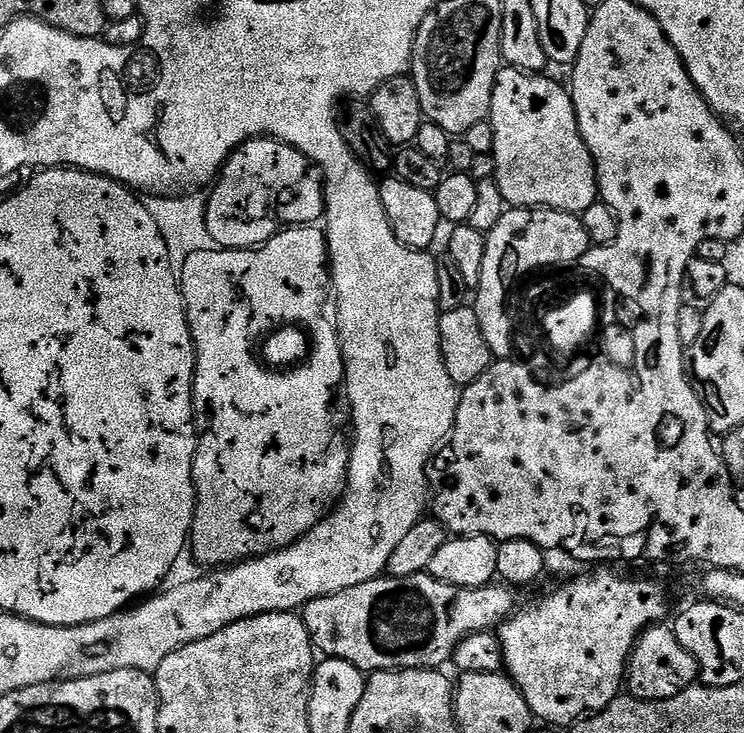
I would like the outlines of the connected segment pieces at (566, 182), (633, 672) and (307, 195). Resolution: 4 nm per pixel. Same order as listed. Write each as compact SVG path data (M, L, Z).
M501 67L496 85L494 86L494 98L492 99L492 115L490 123L494 126L494 150L492 156L496 159L495 182L498 190L502 190L502 198L506 198L509 206L514 208L553 208L559 212L571 212L579 214L592 205L597 203L598 189L596 186L596 163L592 160L590 150L580 133L576 111L572 105L572 93L567 87L564 88L556 80L551 80L548 74L533 74L522 72L519 68Z
M653 626L640 635L636 648L628 659L626 688L638 700L669 700L682 694L682 690L693 687L699 674L700 667L694 654L690 654L690 650L686 650L682 642L678 642L671 627Z
M258 136L245 142L231 156L232 164L228 164L228 172L224 172L224 180L220 180L216 196L212 196L212 208L208 208L208 224L212 224L212 233L221 243L255 244L256 240L264 240L264 236L268 236L276 224L287 228L302 224L315 225L323 221L324 178L312 160L306 158L306 154L281 140Z

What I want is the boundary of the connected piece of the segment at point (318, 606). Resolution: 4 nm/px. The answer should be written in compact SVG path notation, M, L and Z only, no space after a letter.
M419 572L413 576L390 576L381 574L375 580L362 582L362 586L350 586L350 590L338 590L338 594L326 594L322 598L314 598L310 603L304 605L302 619L312 639L313 649L317 653L324 652L320 654L333 660L350 662L354 666L358 666L361 672L365 674L392 672L395 668L431 668L433 670L440 670L445 667L443 665L444 663L447 665L451 661L452 656L456 653L456 648L466 637L495 629L512 615L514 609L517 607L516 600L512 597L512 592L513 589L511 587L501 586L496 582L488 584L485 588L463 588L462 586L454 586L453 584L447 584L438 578L428 575L427 572Z

